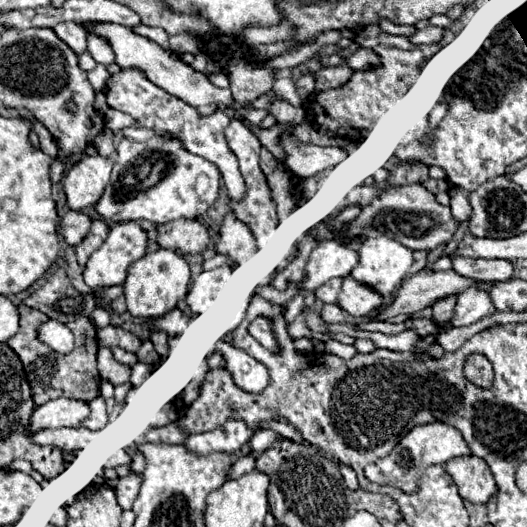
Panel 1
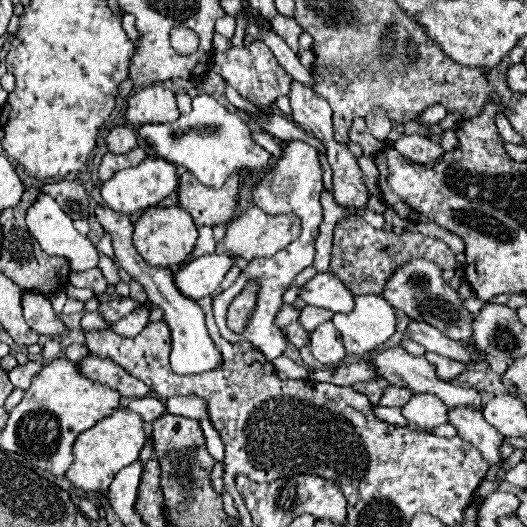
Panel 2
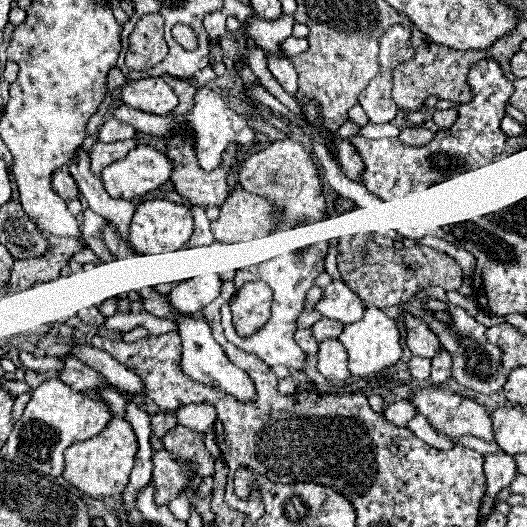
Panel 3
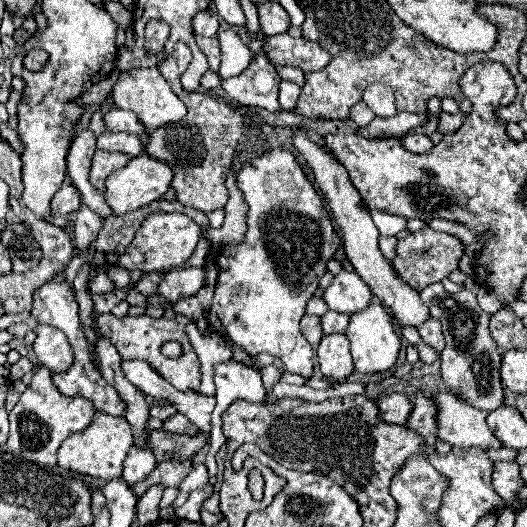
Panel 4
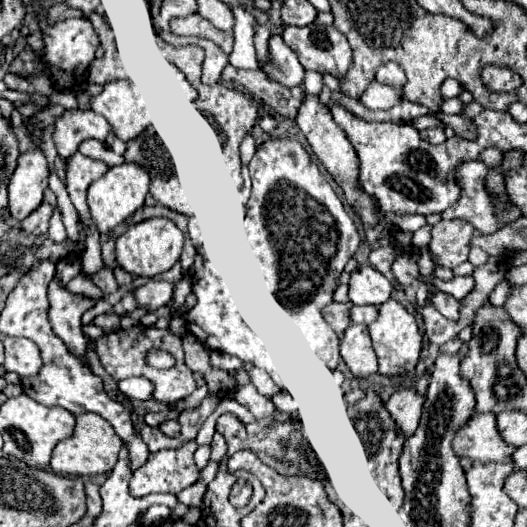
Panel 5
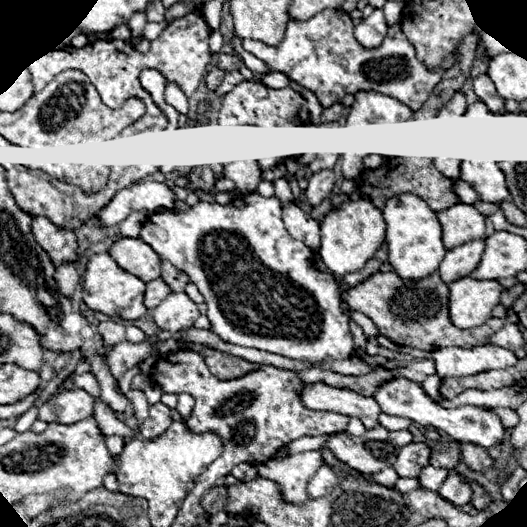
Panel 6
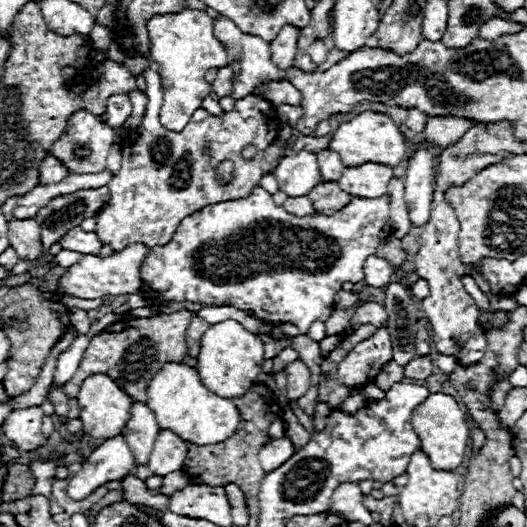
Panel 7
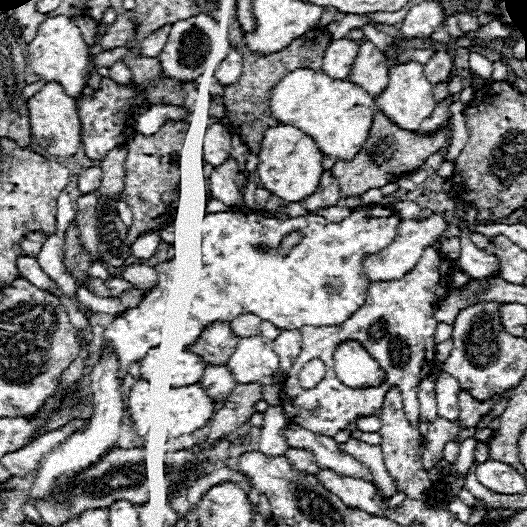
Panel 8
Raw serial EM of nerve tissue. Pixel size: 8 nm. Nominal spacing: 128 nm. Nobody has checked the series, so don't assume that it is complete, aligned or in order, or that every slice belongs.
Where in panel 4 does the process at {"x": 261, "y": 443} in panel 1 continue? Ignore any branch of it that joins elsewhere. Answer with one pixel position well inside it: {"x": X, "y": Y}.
{"x": 214, "y": 349}

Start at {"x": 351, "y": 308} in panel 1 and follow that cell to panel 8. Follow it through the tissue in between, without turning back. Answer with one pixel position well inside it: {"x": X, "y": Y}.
{"x": 181, "y": 368}

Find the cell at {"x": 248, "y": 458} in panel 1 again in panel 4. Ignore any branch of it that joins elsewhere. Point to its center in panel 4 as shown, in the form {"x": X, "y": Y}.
{"x": 164, "y": 413}

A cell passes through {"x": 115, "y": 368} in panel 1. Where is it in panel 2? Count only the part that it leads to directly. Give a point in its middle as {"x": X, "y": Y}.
{"x": 93, "y": 279}

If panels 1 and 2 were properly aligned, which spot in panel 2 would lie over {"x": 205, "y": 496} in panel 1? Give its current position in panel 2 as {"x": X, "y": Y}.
{"x": 90, "y": 420}

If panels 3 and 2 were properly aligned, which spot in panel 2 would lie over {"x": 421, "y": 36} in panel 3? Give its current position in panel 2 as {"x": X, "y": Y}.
{"x": 423, "y": 44}

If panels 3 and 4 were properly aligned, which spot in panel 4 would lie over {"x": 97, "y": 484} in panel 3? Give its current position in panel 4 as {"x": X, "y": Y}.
{"x": 94, "y": 475}

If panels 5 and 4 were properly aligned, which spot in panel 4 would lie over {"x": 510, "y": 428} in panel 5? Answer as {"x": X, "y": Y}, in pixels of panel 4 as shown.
{"x": 503, "y": 432}

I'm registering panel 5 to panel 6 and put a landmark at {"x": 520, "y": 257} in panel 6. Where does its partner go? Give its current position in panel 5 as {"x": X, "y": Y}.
{"x": 52, "y": 107}

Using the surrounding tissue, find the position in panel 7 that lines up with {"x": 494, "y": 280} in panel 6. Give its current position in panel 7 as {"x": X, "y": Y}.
{"x": 104, "y": 430}

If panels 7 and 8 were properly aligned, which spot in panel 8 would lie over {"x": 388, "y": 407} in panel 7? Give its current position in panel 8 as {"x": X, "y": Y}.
{"x": 113, "y": 138}

